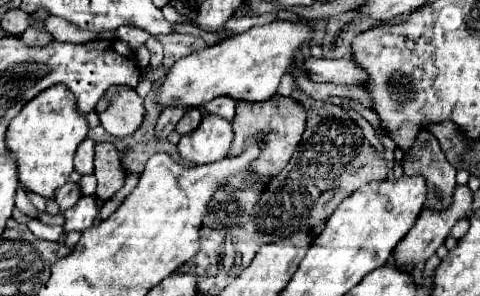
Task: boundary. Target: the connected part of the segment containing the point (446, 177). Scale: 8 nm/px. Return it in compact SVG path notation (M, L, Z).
M420 131L414 139L414 145L404 153L404 173L420 173L428 179L428 199L424 207L446 209L452 203L456 169L448 163L438 139L430 131Z

